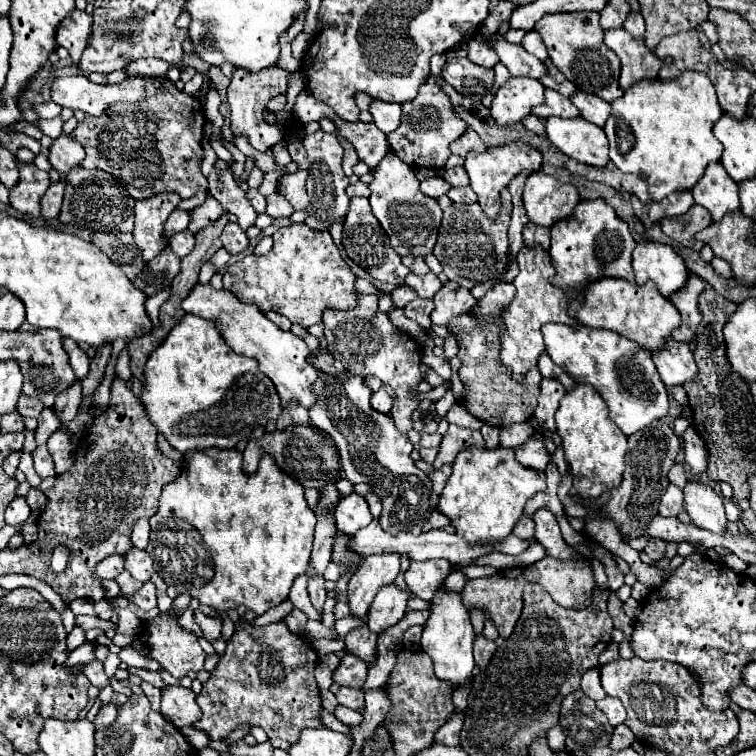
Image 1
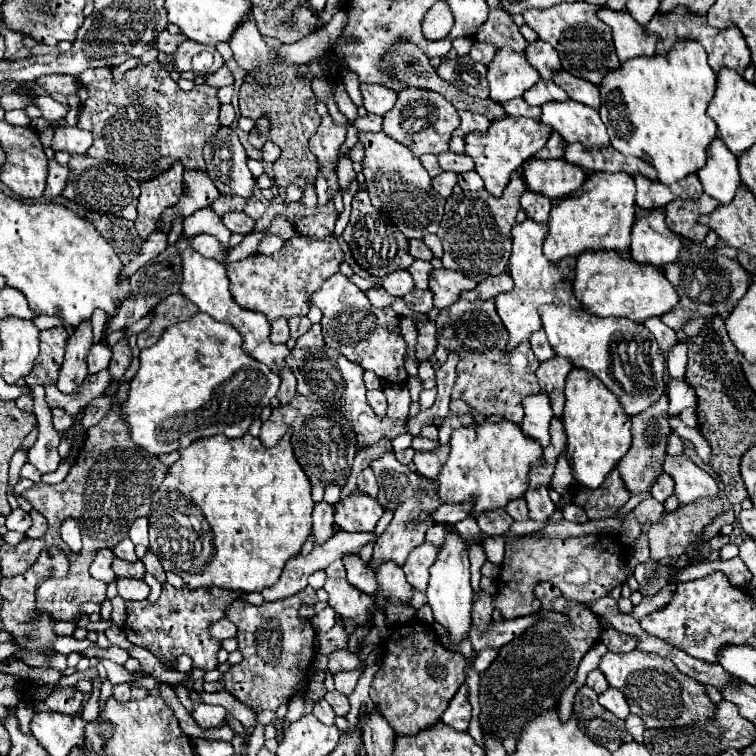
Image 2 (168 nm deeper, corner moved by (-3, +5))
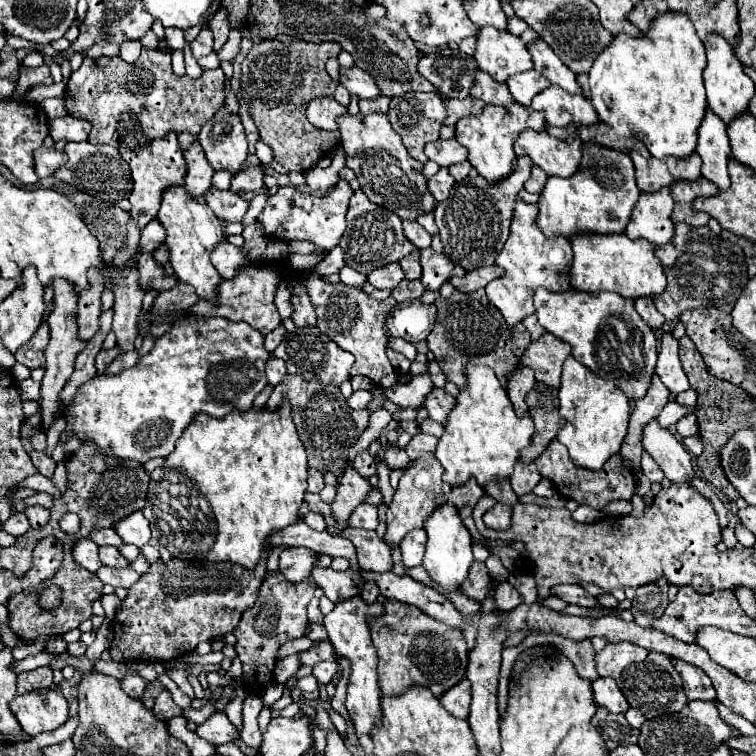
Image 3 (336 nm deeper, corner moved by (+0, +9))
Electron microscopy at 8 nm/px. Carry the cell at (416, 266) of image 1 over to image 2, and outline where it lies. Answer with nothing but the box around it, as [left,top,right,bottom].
[410,240,432,260]

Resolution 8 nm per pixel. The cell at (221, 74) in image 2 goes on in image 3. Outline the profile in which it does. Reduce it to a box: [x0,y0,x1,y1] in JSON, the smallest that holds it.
[217,30,241,62]

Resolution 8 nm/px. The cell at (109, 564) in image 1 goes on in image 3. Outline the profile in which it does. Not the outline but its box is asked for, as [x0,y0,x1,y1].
[73,540,101,572]

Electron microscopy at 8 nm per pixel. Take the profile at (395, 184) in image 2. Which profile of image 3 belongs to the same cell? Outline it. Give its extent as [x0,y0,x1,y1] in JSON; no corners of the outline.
[337,114,437,220]

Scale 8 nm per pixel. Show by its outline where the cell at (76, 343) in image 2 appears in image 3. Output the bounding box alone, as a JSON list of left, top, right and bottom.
[77,270,107,340]

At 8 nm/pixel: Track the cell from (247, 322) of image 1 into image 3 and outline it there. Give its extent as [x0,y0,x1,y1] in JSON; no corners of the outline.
[157,186,223,302]

